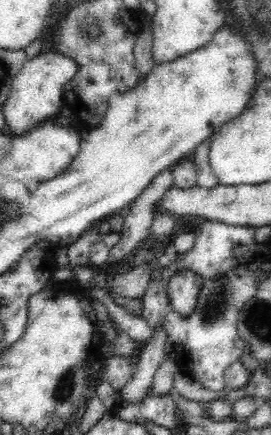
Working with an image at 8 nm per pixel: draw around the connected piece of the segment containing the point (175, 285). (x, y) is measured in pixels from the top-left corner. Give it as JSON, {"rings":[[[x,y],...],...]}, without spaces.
{"rings":[[[182,269],[176,271],[166,285],[168,298],[172,308],[182,316],[190,315],[197,304],[198,290],[202,285],[199,275],[195,275],[193,271]]]}

